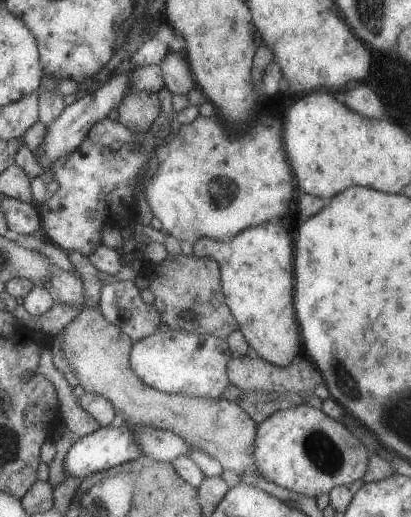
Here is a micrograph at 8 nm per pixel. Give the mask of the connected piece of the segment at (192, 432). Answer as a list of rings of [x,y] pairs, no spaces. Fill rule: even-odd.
[[[83,306],[79,314],[60,332],[61,348],[71,370],[77,375],[78,384],[87,393],[104,396],[113,405],[118,421],[127,425],[149,425],[170,430],[180,436],[189,447],[201,449],[219,460],[224,470],[241,474],[244,470],[262,476],[255,464],[255,440],[258,434],[256,422],[237,404],[228,399],[203,399],[191,395],[164,393],[147,386],[130,365],[131,337],[118,326],[111,324],[98,307]]]

